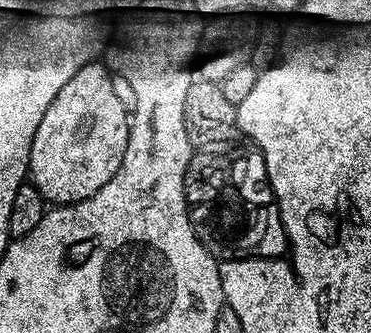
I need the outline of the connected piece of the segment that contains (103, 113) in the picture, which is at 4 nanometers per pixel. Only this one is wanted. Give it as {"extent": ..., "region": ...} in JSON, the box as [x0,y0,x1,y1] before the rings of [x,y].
{"extent":[28,61,130,205],"region":[[[95,61],[81,67],[68,81],[68,85],[64,85],[64,89],[52,97],[52,105],[48,105],[48,113],[44,113],[40,129],[36,129],[36,137],[32,137],[28,179],[47,204],[69,205],[91,199],[101,187],[112,181],[116,169],[120,169],[124,161],[130,120],[124,105],[120,105],[120,101],[116,101],[116,93],[112,93],[111,72],[100,64]]]}

